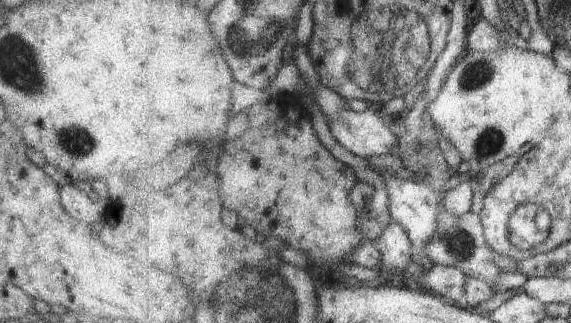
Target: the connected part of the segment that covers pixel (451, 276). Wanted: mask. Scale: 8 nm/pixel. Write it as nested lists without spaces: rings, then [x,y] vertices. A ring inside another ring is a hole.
[[[434,265],[427,275],[419,280],[425,290],[441,295],[448,302],[461,306],[469,301],[467,297],[467,280],[469,278],[470,276],[461,269]]]

